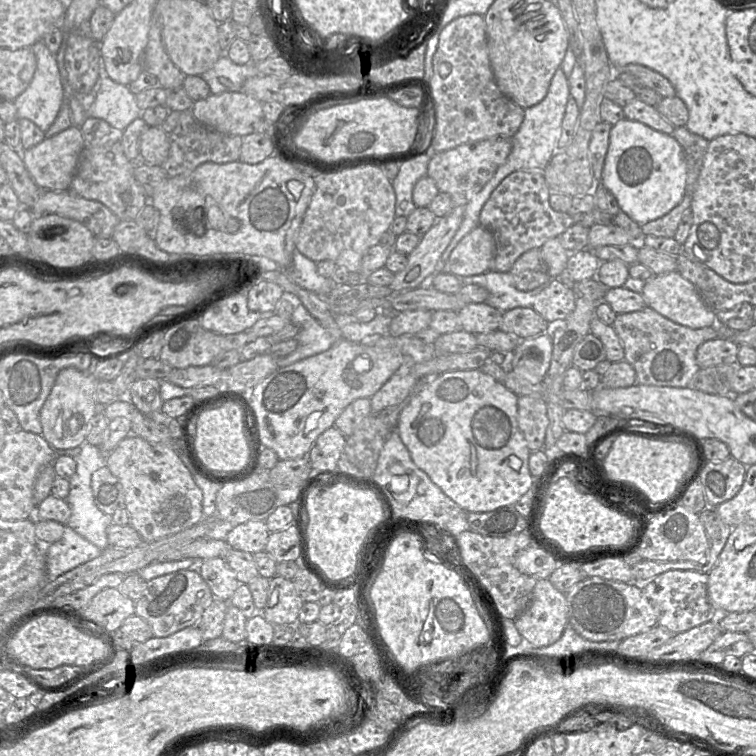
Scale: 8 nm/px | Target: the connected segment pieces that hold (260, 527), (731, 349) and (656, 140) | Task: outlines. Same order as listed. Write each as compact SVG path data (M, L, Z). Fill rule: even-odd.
M248 521L235 526L226 542L231 549L255 554L265 551L269 534L265 521Z
M729 337L706 341L697 349L697 364L701 369L722 364L738 364L739 347Z
M624 118L610 130L601 184L614 195L621 211L642 226L669 213L686 194L684 150L672 135Z

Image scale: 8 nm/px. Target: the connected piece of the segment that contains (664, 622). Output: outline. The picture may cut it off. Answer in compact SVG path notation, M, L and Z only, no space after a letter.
M669 570L640 585L657 609L657 625L677 634L718 618L718 612L709 602L707 584L708 573Z

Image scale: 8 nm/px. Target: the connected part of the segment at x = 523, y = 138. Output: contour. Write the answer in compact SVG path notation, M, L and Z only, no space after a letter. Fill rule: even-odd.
M561 68L554 73L545 98L538 104L524 109L524 120L518 131L512 137L512 149L504 164L494 173L492 178L482 189L465 205L465 213L462 223L452 238L448 247L441 256L441 265L449 258L457 244L474 228L479 225L480 212L489 199L491 193L500 182L515 171L528 171L543 173L552 156L557 151L557 143L562 131L562 121L566 112L568 99L570 98L570 86L568 78Z

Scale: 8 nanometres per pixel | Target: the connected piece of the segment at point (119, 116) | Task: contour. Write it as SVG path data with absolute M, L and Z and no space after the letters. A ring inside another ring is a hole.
M102 75L88 117L103 119L114 130L123 131L132 121L140 117L141 113L136 95L128 86L113 81L107 75Z

